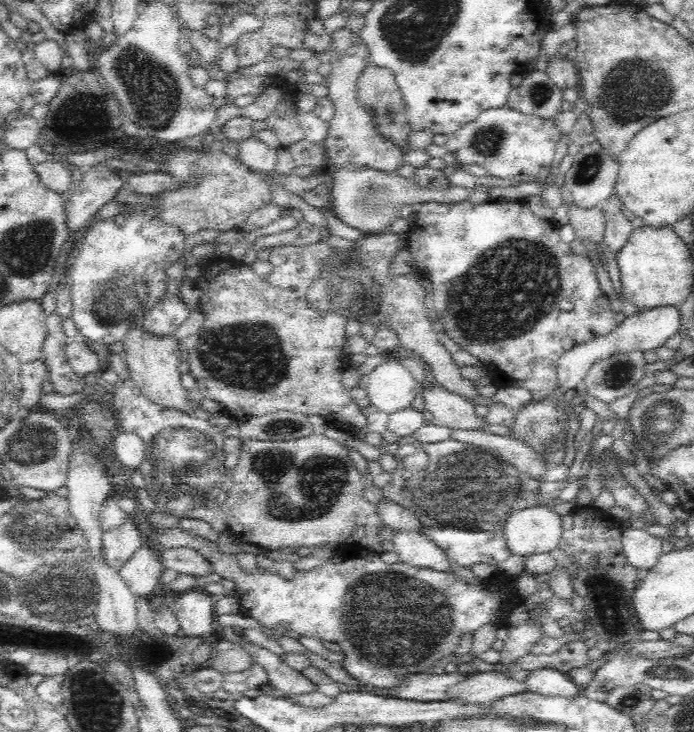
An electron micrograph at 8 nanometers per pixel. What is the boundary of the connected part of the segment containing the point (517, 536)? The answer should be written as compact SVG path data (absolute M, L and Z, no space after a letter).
M547 506L522 507L503 522L503 546L512 556L548 553L559 543L563 522Z

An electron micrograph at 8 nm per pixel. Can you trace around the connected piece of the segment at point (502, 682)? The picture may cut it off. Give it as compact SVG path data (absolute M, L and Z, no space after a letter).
M498 672L476 673L468 681L452 688L450 700L462 700L469 704L490 704L498 696L508 696L524 690L524 682L514 681Z

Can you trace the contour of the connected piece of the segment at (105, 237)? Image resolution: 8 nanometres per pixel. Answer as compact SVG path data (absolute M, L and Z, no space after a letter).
M142 203L129 206L118 216L100 220L83 236L77 246L78 254L71 260L71 299L72 318L79 330L79 338L88 338L96 342L108 344L123 342L130 328L134 328L143 317L168 295L168 268L182 260L186 235L178 226L167 224L159 212Z

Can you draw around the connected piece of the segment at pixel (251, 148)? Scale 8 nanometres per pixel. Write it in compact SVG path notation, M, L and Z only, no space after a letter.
M251 137L239 143L239 151L239 161L252 171L263 174L273 172L278 152L274 148Z

